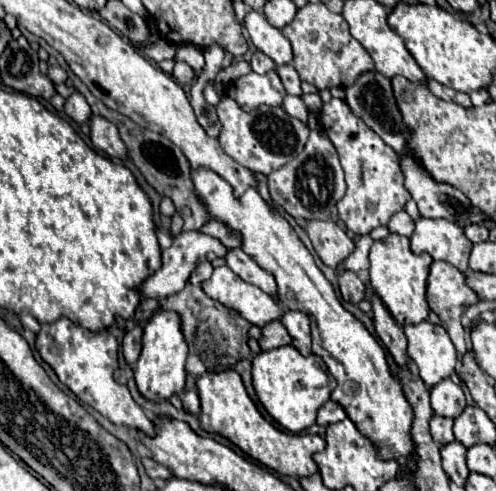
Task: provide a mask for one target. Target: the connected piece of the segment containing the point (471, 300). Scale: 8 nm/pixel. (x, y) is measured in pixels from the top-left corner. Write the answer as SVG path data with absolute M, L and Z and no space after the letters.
M433 262L427 280L427 304L443 320L459 356L467 352L467 336L463 332L461 316L467 306L475 304L479 296L465 284L465 276L451 264Z

